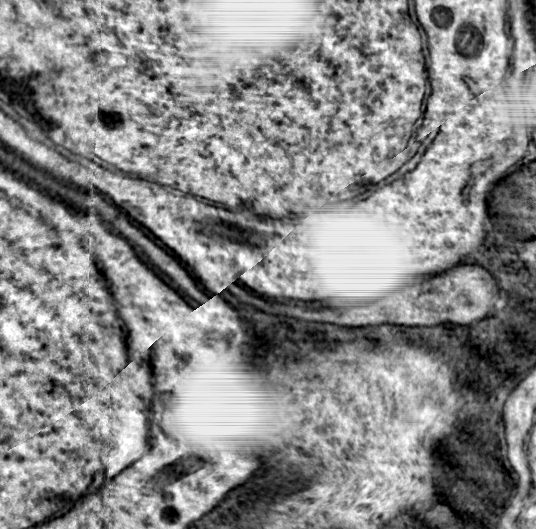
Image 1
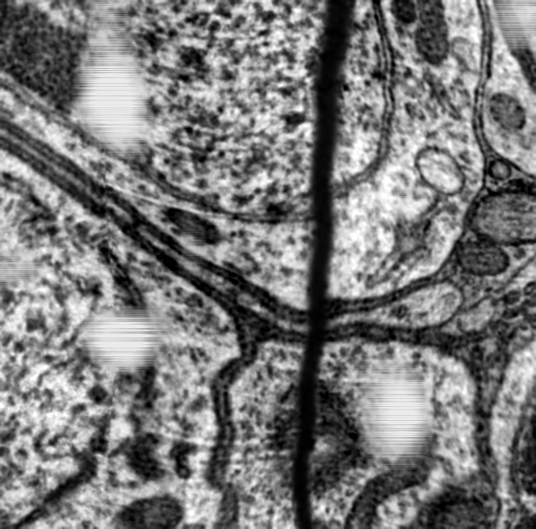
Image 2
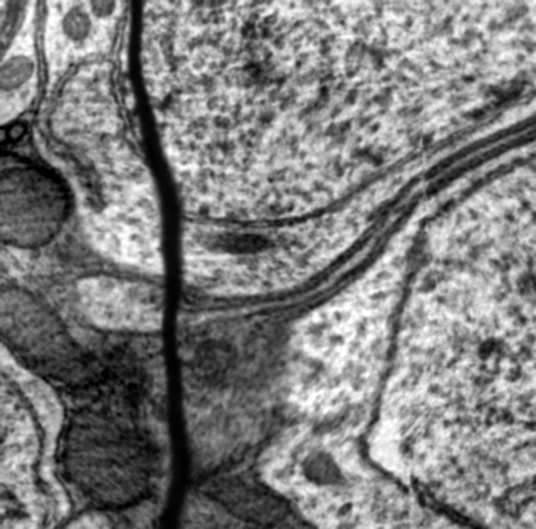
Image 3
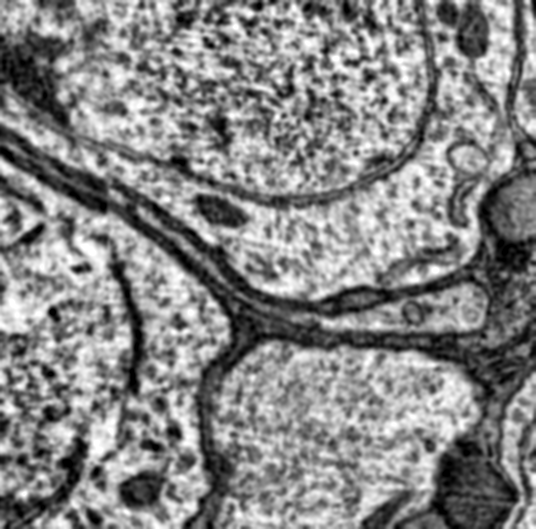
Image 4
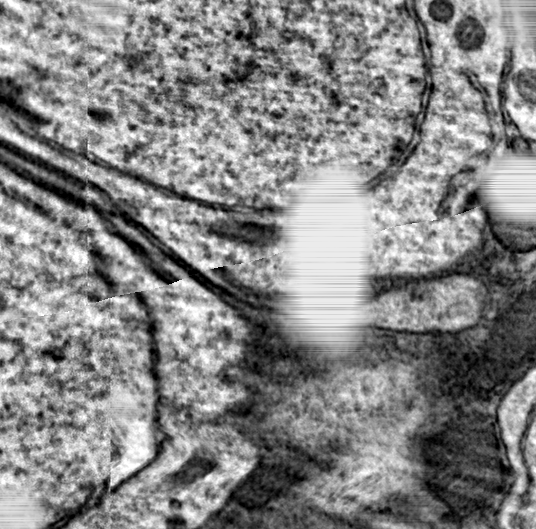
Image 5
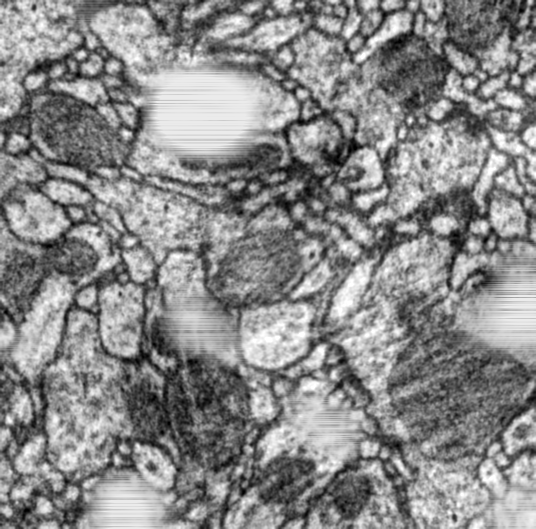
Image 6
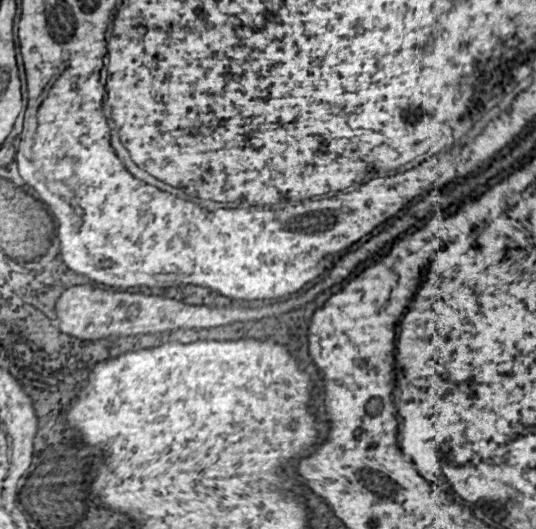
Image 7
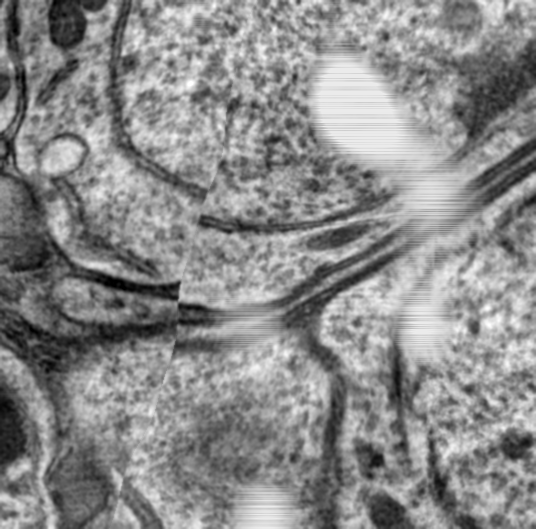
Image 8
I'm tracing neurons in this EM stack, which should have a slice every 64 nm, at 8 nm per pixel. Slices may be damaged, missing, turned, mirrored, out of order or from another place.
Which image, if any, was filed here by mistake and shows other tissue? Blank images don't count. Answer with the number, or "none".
6

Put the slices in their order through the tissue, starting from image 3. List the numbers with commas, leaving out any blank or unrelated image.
3, 5, 1, 7, 4, 8, 2

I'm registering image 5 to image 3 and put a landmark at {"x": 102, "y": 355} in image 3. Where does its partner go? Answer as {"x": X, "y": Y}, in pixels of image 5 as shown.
{"x": 456, "y": 356}

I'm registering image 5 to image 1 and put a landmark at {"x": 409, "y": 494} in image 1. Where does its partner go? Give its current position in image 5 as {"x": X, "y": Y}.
{"x": 399, "y": 488}

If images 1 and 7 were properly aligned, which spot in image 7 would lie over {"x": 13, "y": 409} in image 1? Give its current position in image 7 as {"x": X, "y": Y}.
{"x": 508, "y": 407}

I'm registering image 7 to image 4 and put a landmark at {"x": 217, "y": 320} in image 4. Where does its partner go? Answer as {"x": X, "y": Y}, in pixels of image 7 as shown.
{"x": 326, "y": 325}

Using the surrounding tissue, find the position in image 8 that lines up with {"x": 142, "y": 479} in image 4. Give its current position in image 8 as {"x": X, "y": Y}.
{"x": 381, "y": 497}

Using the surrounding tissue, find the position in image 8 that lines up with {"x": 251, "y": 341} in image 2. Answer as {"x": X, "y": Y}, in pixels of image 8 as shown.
{"x": 310, "y": 326}

